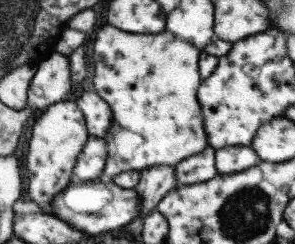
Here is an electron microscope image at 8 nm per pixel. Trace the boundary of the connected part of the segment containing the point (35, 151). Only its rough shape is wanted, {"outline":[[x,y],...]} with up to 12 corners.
{"outline":[[73,101],[46,107],[27,149],[27,193],[49,214],[91,135]]}

